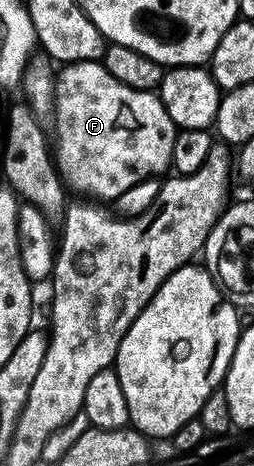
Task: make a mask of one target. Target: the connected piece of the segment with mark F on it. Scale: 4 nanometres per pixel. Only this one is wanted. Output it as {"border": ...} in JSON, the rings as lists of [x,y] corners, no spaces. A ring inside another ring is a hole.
{"border":[[[102,61],[68,62],[58,71],[53,125],[59,137],[57,162],[62,177],[88,199],[114,200],[133,184],[172,169],[177,127],[158,93],[121,84],[109,76]]]}

